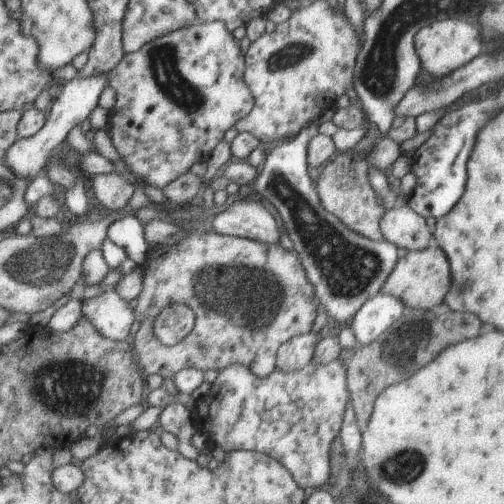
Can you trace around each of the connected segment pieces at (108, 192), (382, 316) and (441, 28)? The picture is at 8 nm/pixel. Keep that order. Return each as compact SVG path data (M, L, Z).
M110 172L110 174L96 174L93 189L98 206L113 214L130 202L137 188L120 174Z
M378 293L367 300L348 323L356 340L356 348L381 339L381 334L402 318L404 310L406 306L396 296Z
M449 18L420 29L415 36L414 46L420 58L420 68L436 78L442 78L474 60L484 48L484 39L478 25L470 24L463 18Z

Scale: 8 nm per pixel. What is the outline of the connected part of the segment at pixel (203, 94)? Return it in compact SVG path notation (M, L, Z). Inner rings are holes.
M196 21L196 24L182 28L174 32L168 32L152 42L148 42L132 54L125 54L120 60L120 64L107 74L107 84L110 85L117 94L116 102L113 110L110 112L110 122L108 122L107 133L111 137L112 144L119 152L120 156L126 162L126 166L130 168L130 172L134 176L138 176L140 180L144 180L154 188L164 188L170 181L176 180L178 176L184 176L190 172L191 167L198 162L207 162L214 147L224 138L224 132L236 122L250 114L254 104L254 96L250 94L250 89L246 86L244 80L245 56L240 54L239 42L234 40L231 32L226 30L224 22L202 22Z

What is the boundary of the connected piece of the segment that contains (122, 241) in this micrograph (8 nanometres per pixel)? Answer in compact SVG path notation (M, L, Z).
M134 215L117 218L112 216L107 230L108 238L124 248L129 258L134 260L138 266L144 263L148 249L151 247L145 238L143 224Z

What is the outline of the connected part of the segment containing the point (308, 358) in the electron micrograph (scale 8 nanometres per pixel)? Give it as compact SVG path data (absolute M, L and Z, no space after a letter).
M312 331L286 341L281 345L280 350L277 350L275 370L288 374L308 366L308 363L312 361L316 342L318 342L318 336Z

